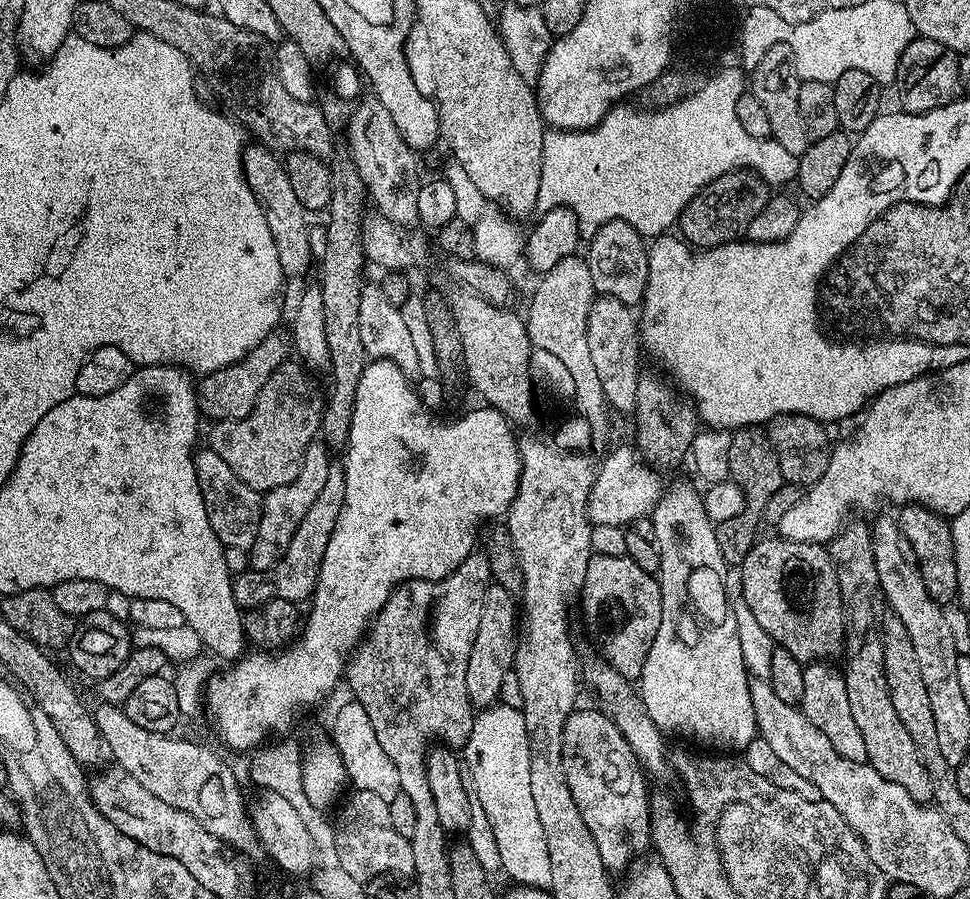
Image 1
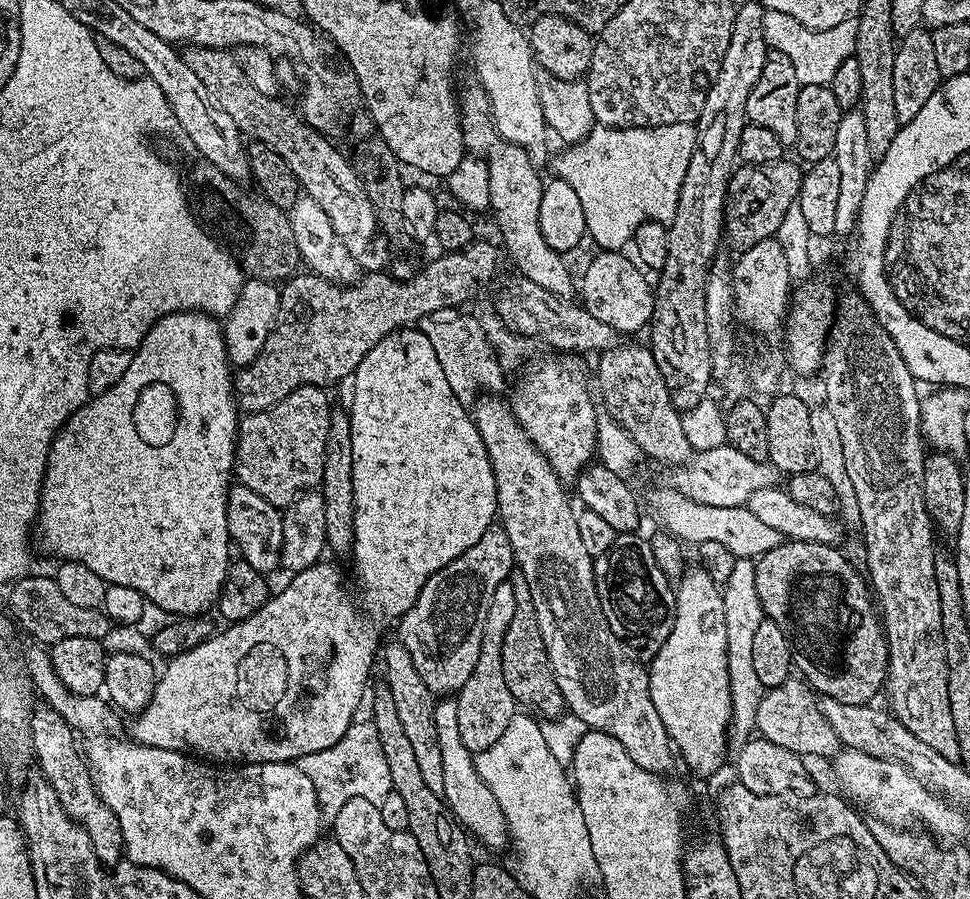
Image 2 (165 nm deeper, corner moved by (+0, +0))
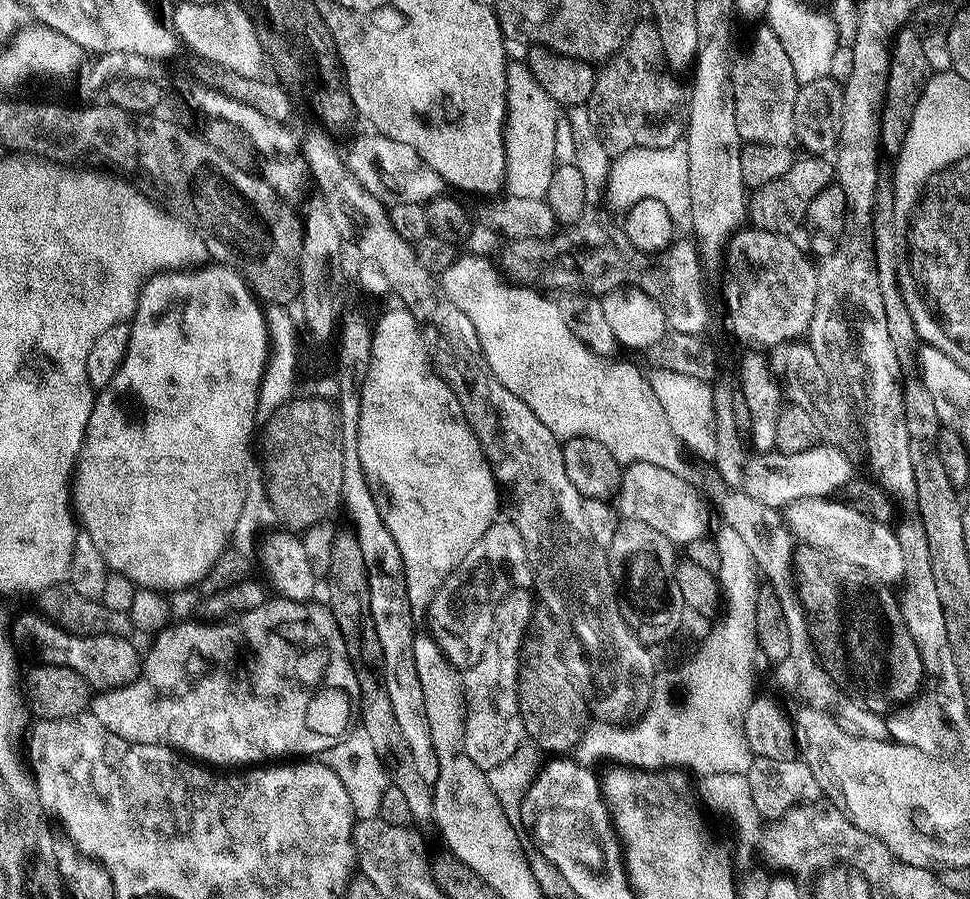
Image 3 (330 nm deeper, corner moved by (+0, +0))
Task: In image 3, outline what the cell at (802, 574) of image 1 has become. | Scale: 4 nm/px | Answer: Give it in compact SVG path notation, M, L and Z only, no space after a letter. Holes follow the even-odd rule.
M807 546L796 549L796 582L800 601L808 611L810 634L817 657L824 663L830 678L834 678L837 686L850 699L871 712L888 714L914 701L921 694L920 683L926 680L924 660L914 638L905 630L898 596L891 587L881 584L873 576L867 576L858 570L858 566L850 566L850 562L842 562L822 550Z

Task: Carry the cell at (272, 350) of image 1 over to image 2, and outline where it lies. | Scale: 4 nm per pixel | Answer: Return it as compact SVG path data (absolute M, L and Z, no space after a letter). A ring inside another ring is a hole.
M477 239L467 244L460 252L441 251L428 265L421 267L414 278L399 280L389 276L387 271L369 272L361 275L355 284L335 284L321 276L297 274L280 288L281 306L277 322L266 338L264 348L248 365L241 367L234 376L236 407L247 414L266 410L282 398L286 398L301 386L327 389L335 380L344 380L367 361L368 352L386 338L386 334L400 328L416 326L424 315L444 307L460 308L471 296L476 296L496 276L500 268L502 252L486 241Z

